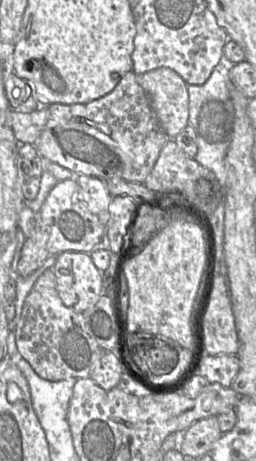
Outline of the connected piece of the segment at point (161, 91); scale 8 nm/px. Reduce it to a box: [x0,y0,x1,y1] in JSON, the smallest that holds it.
[136,67,188,139]

